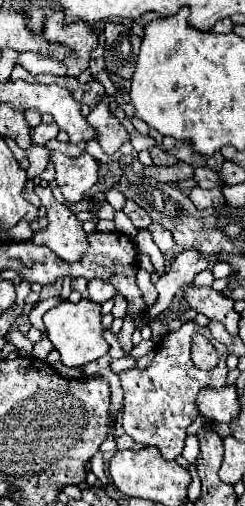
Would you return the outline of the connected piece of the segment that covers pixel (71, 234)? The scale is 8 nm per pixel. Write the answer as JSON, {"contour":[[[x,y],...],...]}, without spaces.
{"contour":[[[37,185],[35,193],[39,195],[41,203],[47,207],[49,225],[47,229],[37,231],[31,241],[47,245],[63,261],[77,261],[87,249],[87,235],[81,223],[75,219],[75,213],[53,197],[51,187],[45,189]]]}

